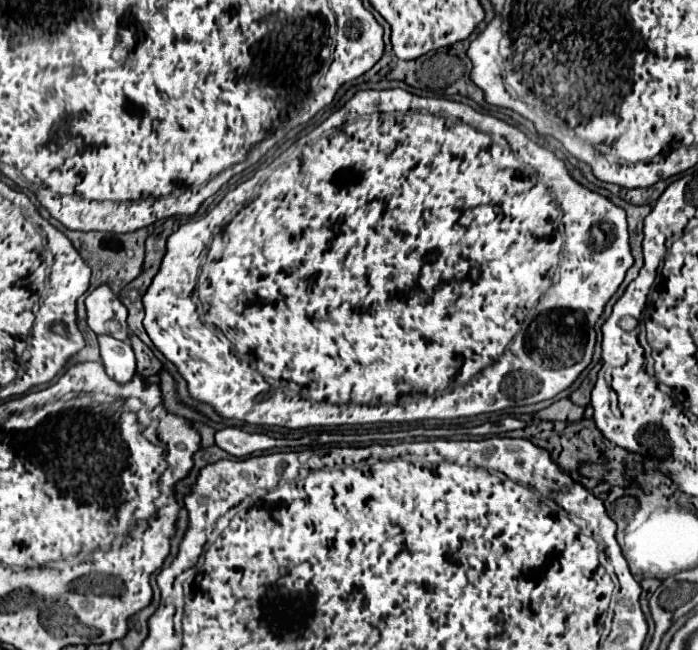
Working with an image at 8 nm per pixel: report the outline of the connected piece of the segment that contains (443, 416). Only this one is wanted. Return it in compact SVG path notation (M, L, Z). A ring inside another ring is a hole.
M401 88L369 89L357 92L341 110L305 134L295 156L281 156L267 168L257 170L253 178L227 192L203 218L183 224L167 238L167 252L159 272L143 296L143 326L155 348L175 364L187 382L189 396L201 404L209 404L221 418L293 430L373 422L452 420L511 406L537 404L569 388L589 366L595 348L595 324L631 266L633 256L625 210L607 196L591 192L573 180L567 166L551 150L529 140L519 128L495 116L475 112L463 102L423 98ZM557 268L559 282L553 284ZM195 288L201 314L191 300ZM541 296L545 296L547 306L555 308L555 312L535 312Z

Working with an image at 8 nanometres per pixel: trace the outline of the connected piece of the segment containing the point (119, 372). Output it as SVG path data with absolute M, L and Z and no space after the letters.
M101 334L97 338L99 338L99 346L101 346L101 362L107 370L107 376L119 384L127 384L137 372L131 346L127 342L115 340L107 334Z

